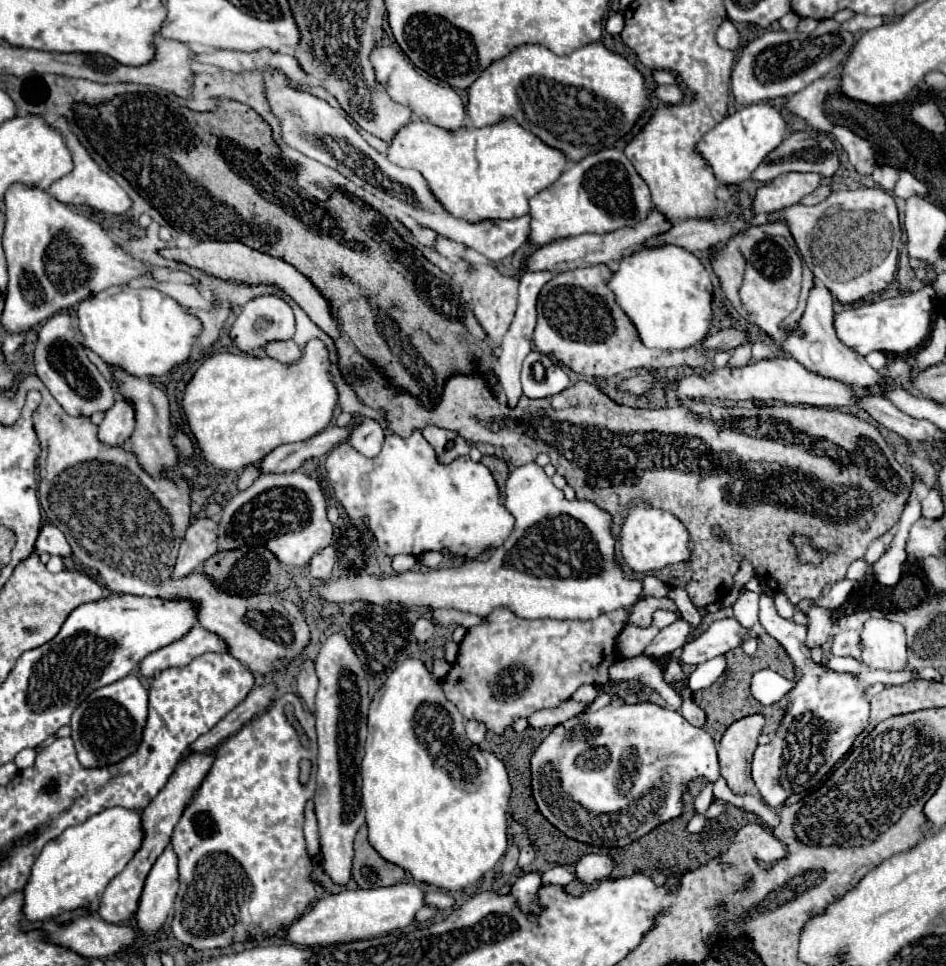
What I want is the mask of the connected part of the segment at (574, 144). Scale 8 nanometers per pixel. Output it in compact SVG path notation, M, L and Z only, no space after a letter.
M592 42L568 56L556 56L538 44L520 46L506 58L492 62L492 66L484 70L468 90L468 116L474 128L514 118L524 130L536 134L544 144L560 150L572 162L580 162L588 154L612 148L622 138L622 132L626 136L648 108L650 86L644 74L620 54L610 52L602 42Z

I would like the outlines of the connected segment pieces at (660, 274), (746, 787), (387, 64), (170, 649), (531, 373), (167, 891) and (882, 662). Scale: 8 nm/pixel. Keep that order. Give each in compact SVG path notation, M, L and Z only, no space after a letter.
M658 246L628 254L622 258L608 286L648 348L682 350L696 346L710 330L714 300L712 280L700 260L684 248Z
M762 714L746 716L734 722L720 740L720 774L726 778L728 786L736 794L746 794L754 790L754 782L750 778L750 762L758 746L758 736L764 728L764 722L766 718Z
M390 46L376 48L372 52L372 64L376 70L376 80L388 90L392 100L408 106L420 120L432 122L434 126L440 126L448 132L456 132L466 126L466 110L464 110L464 104L462 104L460 96L456 94L456 90L450 86L434 84L428 78L424 78L422 74L418 74L414 70L412 62L400 50L390 48Z
M194 626L180 642L164 646L164 650L156 650L156 654L148 654L148 658L140 662L140 674L144 678L154 678L166 668L188 666L194 658L208 652L226 652L226 646L220 642L220 638L208 634L208 630L202 626Z
M532 350L522 366L522 390L528 398L554 396L570 386L568 374L548 354Z
M172 846L160 854L152 866L136 912L138 928L144 934L156 932L168 918L178 892L178 856Z
M884 618L868 620L862 632L862 662L878 670L904 670L908 662L904 628Z

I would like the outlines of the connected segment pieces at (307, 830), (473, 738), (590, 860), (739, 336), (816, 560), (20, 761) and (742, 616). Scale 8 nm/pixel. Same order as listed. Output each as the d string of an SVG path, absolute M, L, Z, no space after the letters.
M308 800L304 808L304 838L306 838L306 850L308 856L314 858L318 854L318 828L316 828L316 814L314 814L314 802Z
M468 722L466 724L466 736L468 736L468 740L472 744L480 744L484 740L484 736L486 736L484 724L480 724L480 722Z
M586 854L584 858L580 858L580 862L576 864L576 878L582 882L598 882L600 878L608 876L614 870L616 862L608 856L608 854Z
M732 326L732 328L726 328L726 330L718 332L718 334L712 334L704 342L704 346L706 348L736 348L738 344L746 342L746 338L748 338L748 334L744 330Z
M792 534L790 542L796 548L796 556L798 556L798 560L802 564L820 564L826 558L826 554L828 554L826 550L816 548L812 544L812 540L808 536L802 536L802 534Z
M26 748L26 750L18 752L18 756L16 756L14 764L18 766L18 770L26 770L28 766L32 766L32 764L34 764L34 758L36 758L36 752L34 752L34 750L30 750L30 748Z
M740 590L732 606L732 612L742 626L748 626L748 628L756 626L758 624L758 594L750 590Z

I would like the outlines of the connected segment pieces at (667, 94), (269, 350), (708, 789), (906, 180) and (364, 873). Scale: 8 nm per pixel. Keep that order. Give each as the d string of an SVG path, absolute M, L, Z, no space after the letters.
M656 86L654 94L666 104L680 104L684 100L684 90L680 86Z
M286 340L286 342L272 342L266 346L266 354L282 364L294 364L300 360L300 348L292 342L292 340Z
M706 784L704 786L704 790L696 796L696 804L694 804L694 808L696 808L696 812L700 814L700 812L706 812L708 810L708 806L712 804L712 788L714 788L714 784Z
M900 172L900 176L898 176L898 182L896 182L896 196L898 198L910 198L910 196L914 196L914 194L920 194L920 196L924 196L928 192L928 188L926 188L926 184L922 184L920 180L916 180L910 172Z
M362 826L354 840L354 864L352 864L352 878L360 888L380 888L380 886L394 886L404 880L406 872L400 866L394 866L380 858L380 854L370 846L366 838L368 830Z

